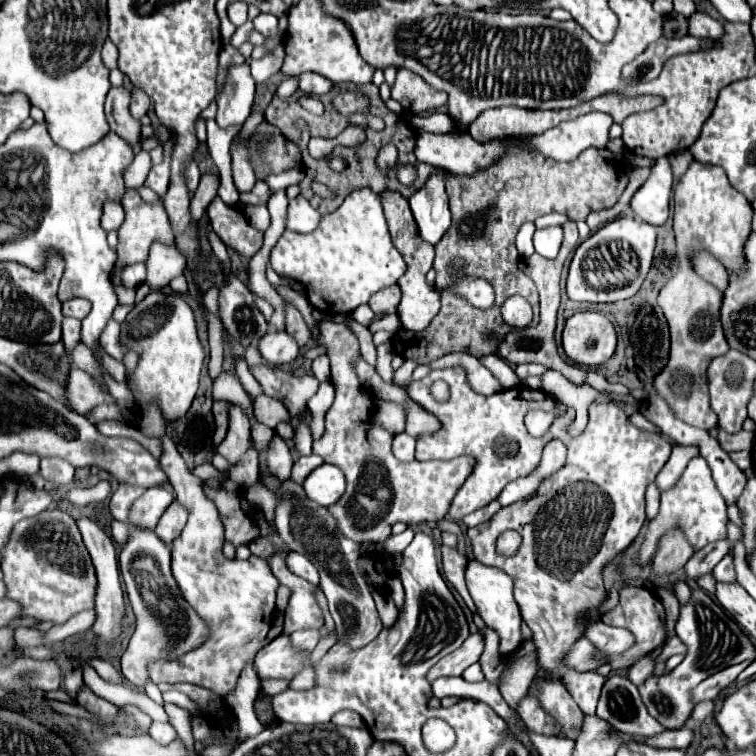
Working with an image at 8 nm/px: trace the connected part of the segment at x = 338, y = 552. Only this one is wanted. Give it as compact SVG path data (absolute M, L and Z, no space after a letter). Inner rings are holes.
M263 476L261 482L281 498L277 506L277 518L275 518L275 526L281 540L289 546L289 550L305 554L319 568L319 574L321 574L319 588L327 596L329 610L335 620L335 628L339 632L339 640L347 642L353 650L363 648L369 640L373 640L381 632L383 624L379 620L379 614L371 596L371 586L365 582L365 578L359 572L359 564L357 564L359 546L347 540L337 530L335 520L327 512L327 508L319 506L317 502L305 496L301 484L295 484L293 480L285 480L281 484L271 476Z

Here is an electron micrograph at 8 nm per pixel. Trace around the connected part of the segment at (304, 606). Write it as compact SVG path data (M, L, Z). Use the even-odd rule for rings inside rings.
M285 548L285 552L275 554L267 560L271 570L279 578L279 582L283 582L285 586L289 586L293 590L289 606L285 610L283 634L291 634L291 632L303 630L303 628L321 628L323 626L323 612L313 594L317 587L297 578L295 574L291 574L287 570L287 566L285 566L285 554L287 552L289 550Z

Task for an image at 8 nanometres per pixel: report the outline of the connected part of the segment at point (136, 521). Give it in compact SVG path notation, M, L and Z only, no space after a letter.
M149 488L145 494L133 502L129 510L129 524L135 528L149 528L155 530L159 516L169 508L173 502L173 494L165 488Z

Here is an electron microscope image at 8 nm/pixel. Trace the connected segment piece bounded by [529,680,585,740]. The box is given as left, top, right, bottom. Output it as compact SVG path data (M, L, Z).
M537 680L531 688L529 694L537 698L541 708L553 716L555 724L559 726L557 736L559 738L571 738L575 740L581 734L581 708L575 704L571 694L561 682L553 680Z

